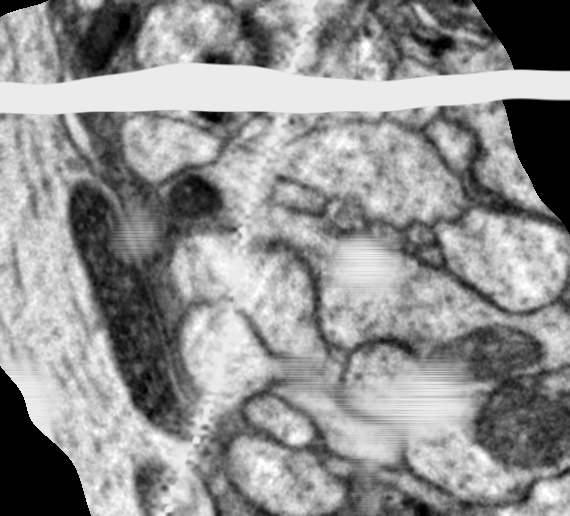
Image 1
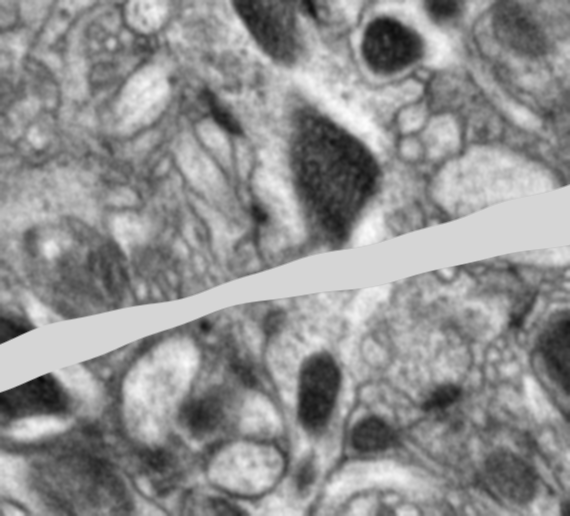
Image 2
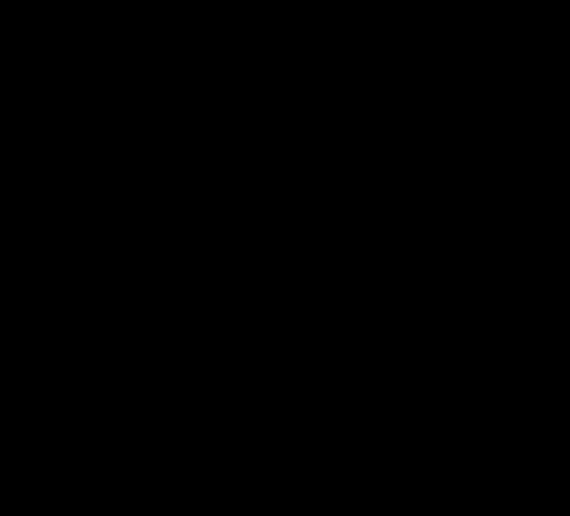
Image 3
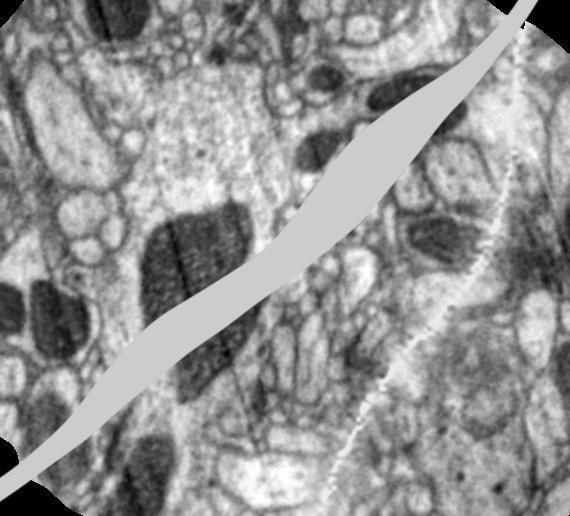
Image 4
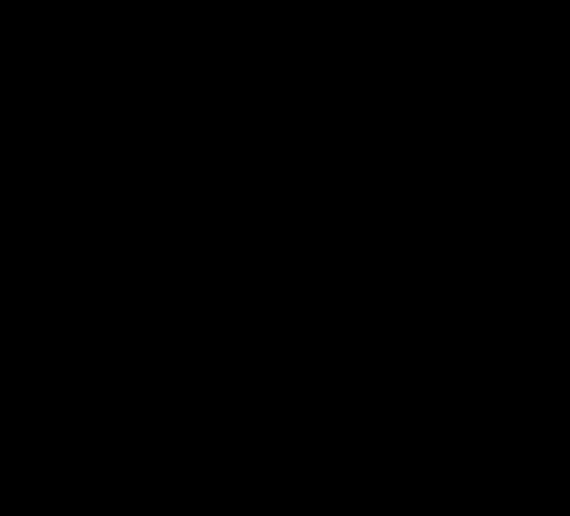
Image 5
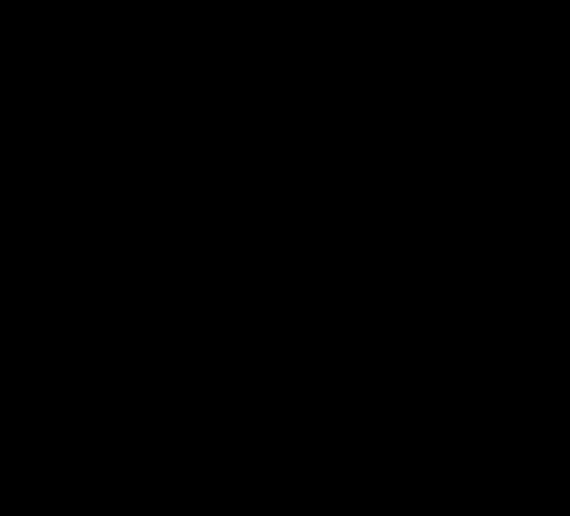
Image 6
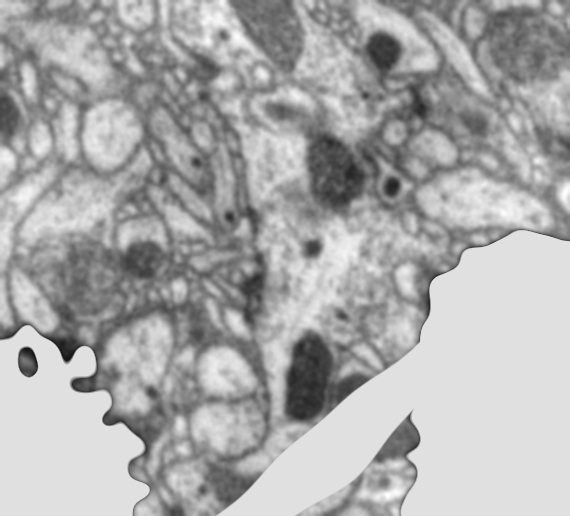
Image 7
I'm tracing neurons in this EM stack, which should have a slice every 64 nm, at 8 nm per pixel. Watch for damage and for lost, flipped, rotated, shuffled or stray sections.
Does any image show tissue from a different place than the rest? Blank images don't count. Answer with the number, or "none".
1

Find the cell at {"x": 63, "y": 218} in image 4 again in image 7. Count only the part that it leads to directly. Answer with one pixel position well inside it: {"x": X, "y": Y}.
{"x": 430, "y": 150}

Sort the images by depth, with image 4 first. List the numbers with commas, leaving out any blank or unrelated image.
4, 2, 7

